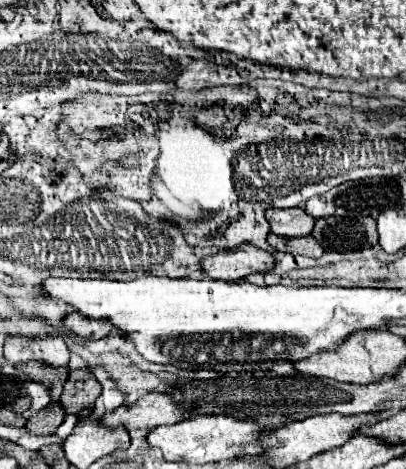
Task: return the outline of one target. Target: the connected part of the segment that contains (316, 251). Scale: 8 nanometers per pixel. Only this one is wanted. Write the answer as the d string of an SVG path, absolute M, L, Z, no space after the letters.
M270 233L268 243L276 251L284 251L284 253L292 253L292 255L320 257L324 253L324 249L318 245L318 241L314 241L312 235L308 235L308 237L278 237L278 235Z

